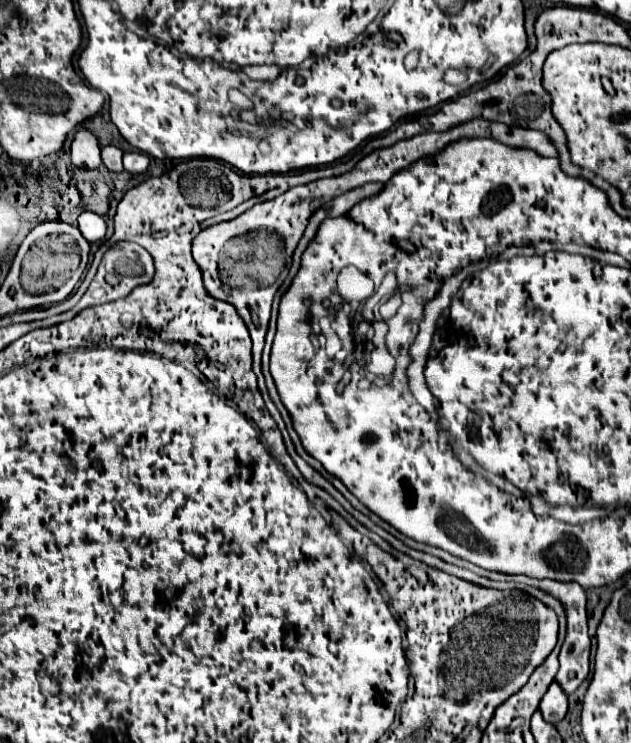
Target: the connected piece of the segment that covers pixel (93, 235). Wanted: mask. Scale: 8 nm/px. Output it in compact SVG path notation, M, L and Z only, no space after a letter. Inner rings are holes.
M85 211L85 213L81 213L79 215L79 231L83 233L83 237L89 241L89 243L95 243L95 241L101 241L103 237L105 237L105 231L107 231L107 227L105 227L105 221L99 217L99 215L95 215L95 213L91 213L91 211Z

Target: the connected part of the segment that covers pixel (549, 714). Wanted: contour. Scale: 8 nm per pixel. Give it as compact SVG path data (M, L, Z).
M555 683L549 685L547 693L543 695L543 699L539 703L539 711L541 711L543 719L551 725L559 723L565 717L565 713L567 713L567 695L559 689L559 685L555 685Z

